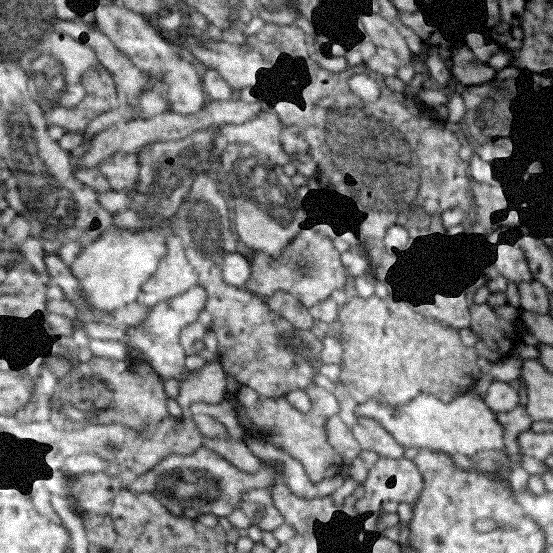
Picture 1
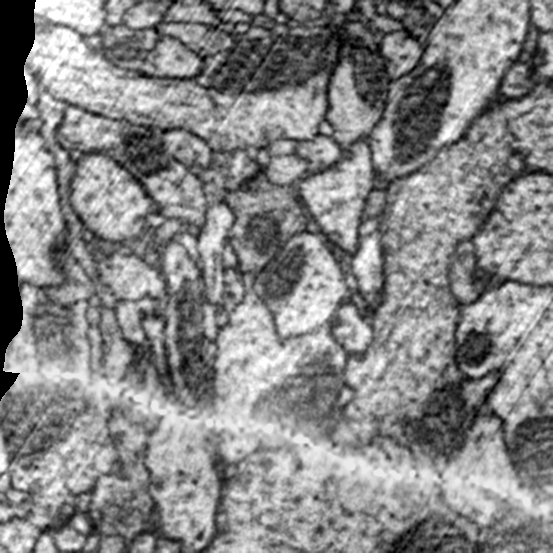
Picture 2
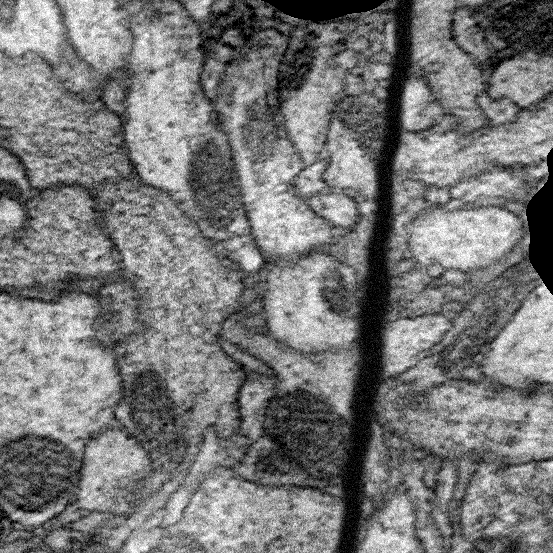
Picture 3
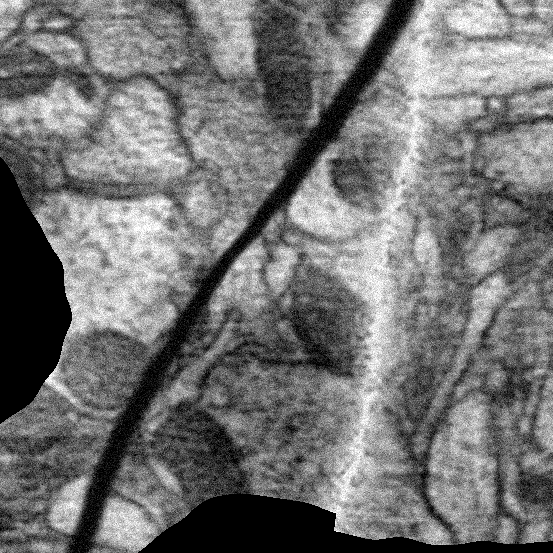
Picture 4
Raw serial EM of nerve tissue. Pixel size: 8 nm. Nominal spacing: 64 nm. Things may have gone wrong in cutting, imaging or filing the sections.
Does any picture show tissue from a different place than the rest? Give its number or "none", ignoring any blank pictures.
1

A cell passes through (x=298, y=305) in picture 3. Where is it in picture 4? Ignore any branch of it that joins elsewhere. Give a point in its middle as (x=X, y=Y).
(x=327, y=199)

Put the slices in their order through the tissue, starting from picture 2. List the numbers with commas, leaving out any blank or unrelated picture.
2, 4, 3

